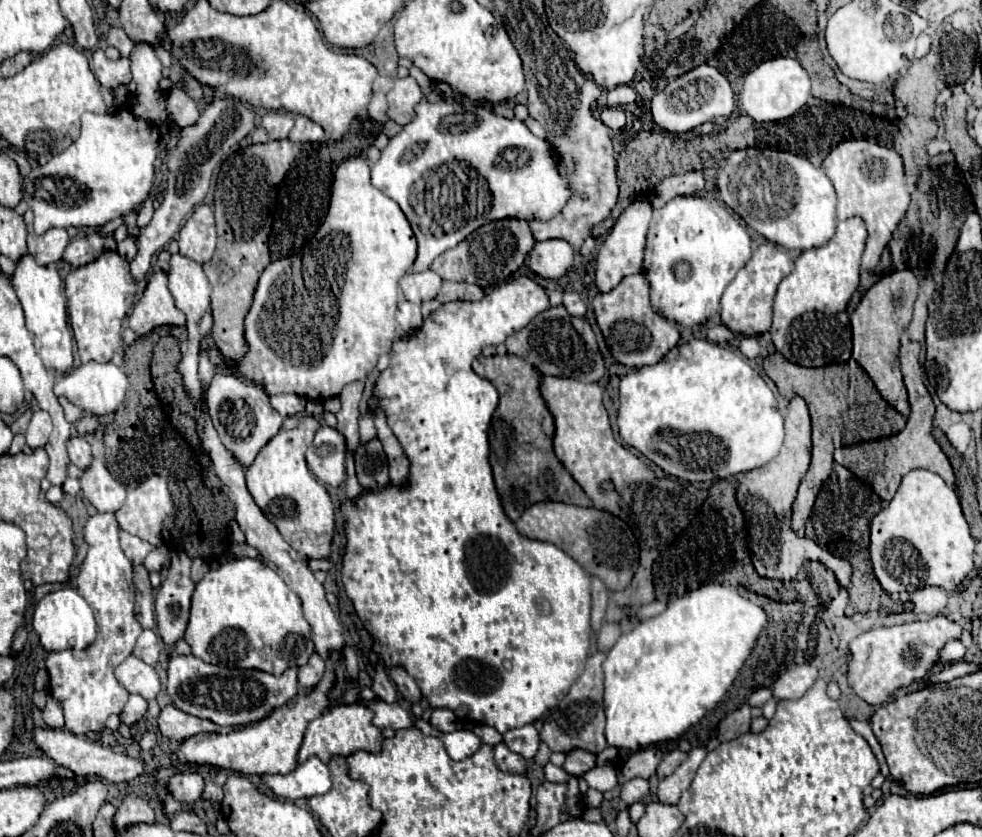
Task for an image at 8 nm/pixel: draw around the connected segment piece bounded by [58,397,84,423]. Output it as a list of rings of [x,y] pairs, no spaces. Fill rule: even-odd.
[[[60,397],[58,401],[60,401],[62,409],[64,409],[64,417],[66,417],[66,421],[68,421],[68,423],[76,423],[80,417],[84,417],[84,411],[82,411],[80,407],[76,407],[76,405],[68,403],[68,399]]]

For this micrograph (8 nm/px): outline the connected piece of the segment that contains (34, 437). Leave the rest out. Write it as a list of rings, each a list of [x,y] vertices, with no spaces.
[[[36,409],[34,415],[32,415],[32,421],[26,429],[26,443],[32,447],[32,449],[38,449],[38,447],[44,447],[48,437],[52,433],[52,421],[50,421],[50,415],[42,409]]]

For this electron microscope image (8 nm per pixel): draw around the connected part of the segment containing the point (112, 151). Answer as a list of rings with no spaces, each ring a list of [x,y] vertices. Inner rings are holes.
[[[134,45],[130,59],[136,81],[132,97],[128,97],[116,113],[84,113],[80,137],[64,153],[52,157],[46,165],[32,169],[24,179],[22,193],[24,201],[34,211],[34,231],[38,235],[46,233],[50,227],[102,227],[116,217],[136,211],[148,199],[156,179],[156,145],[160,135],[166,133],[166,91],[160,89],[162,63],[152,45]],[[42,177],[72,179],[86,187],[86,195],[82,195],[76,203],[72,203],[72,199],[56,199],[56,203],[50,205],[46,189],[40,187]]]

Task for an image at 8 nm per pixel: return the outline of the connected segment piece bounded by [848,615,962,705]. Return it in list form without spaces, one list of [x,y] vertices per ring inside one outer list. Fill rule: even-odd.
[[[942,615],[928,621],[870,629],[850,643],[852,661],[848,669],[848,683],[866,703],[882,705],[896,689],[924,679],[926,671],[938,663],[938,651],[944,647],[944,643],[958,639],[960,633],[962,627]]]

